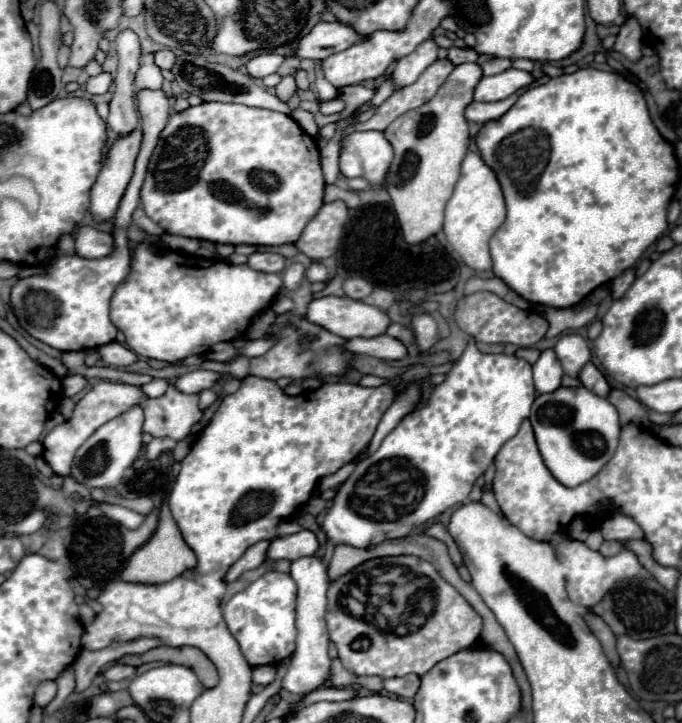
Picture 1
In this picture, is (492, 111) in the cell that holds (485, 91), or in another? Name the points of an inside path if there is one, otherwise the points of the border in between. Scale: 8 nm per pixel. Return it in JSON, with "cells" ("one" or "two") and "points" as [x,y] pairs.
{"cells":"two","points":[[474,101],[490,103],[504,100],[504,98],[508,98],[508,96],[515,94],[518,90],[530,86],[530,84],[537,80],[537,76]]}

